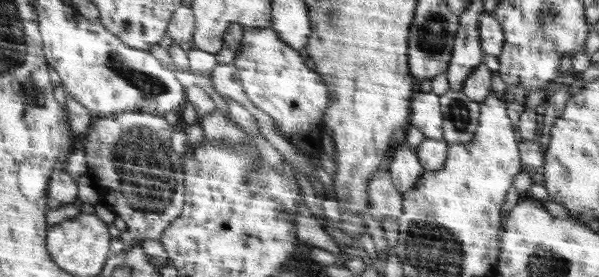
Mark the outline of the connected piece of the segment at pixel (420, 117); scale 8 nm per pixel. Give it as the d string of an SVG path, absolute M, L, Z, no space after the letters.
M420 91L417 96L413 97L411 126L417 127L426 138L444 139L443 120L438 95L432 91Z

